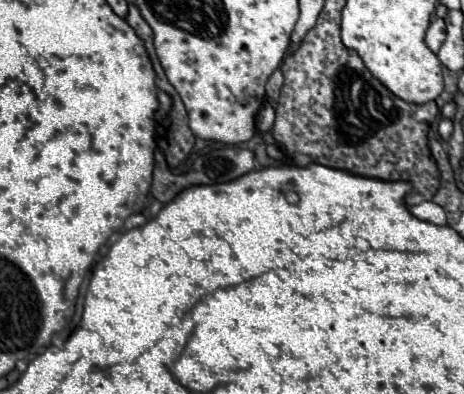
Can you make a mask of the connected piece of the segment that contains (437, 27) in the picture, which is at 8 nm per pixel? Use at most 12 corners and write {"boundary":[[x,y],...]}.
{"boundary":[[434,18],[426,32],[426,44],[436,52],[446,40],[446,24]]}

